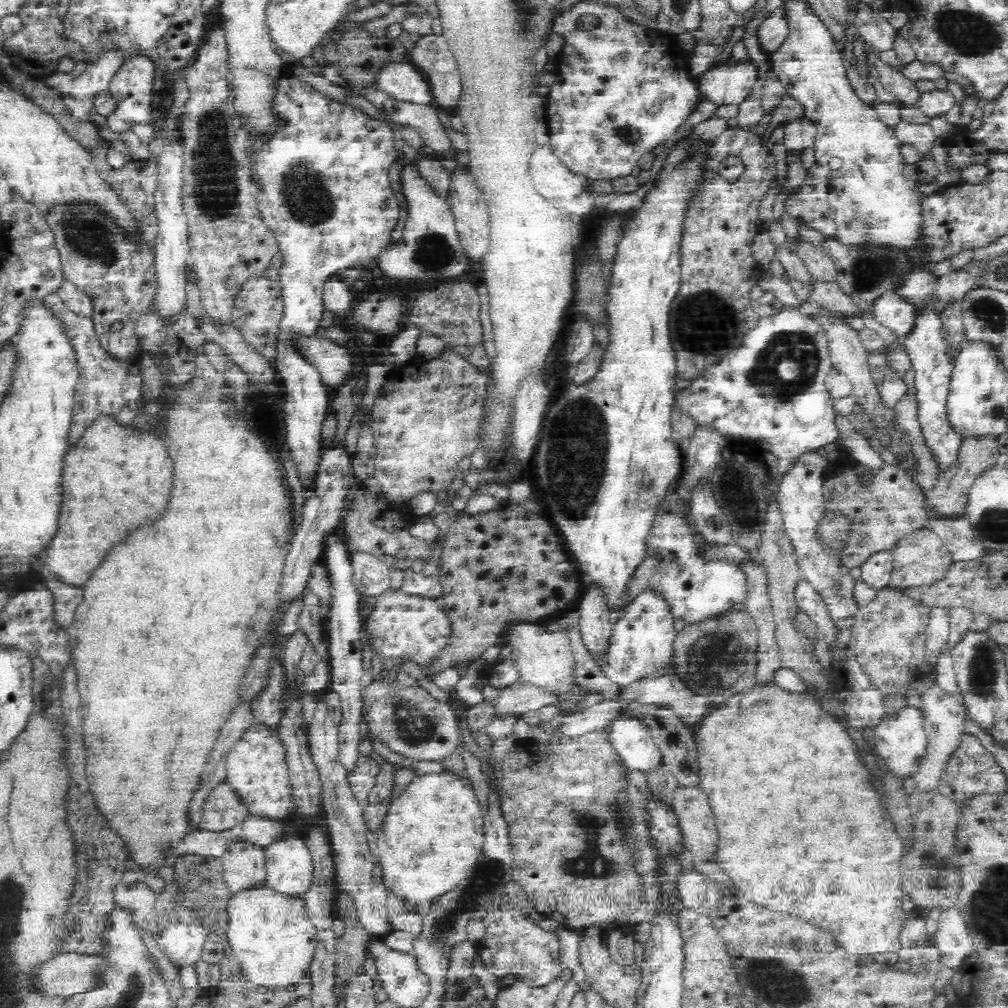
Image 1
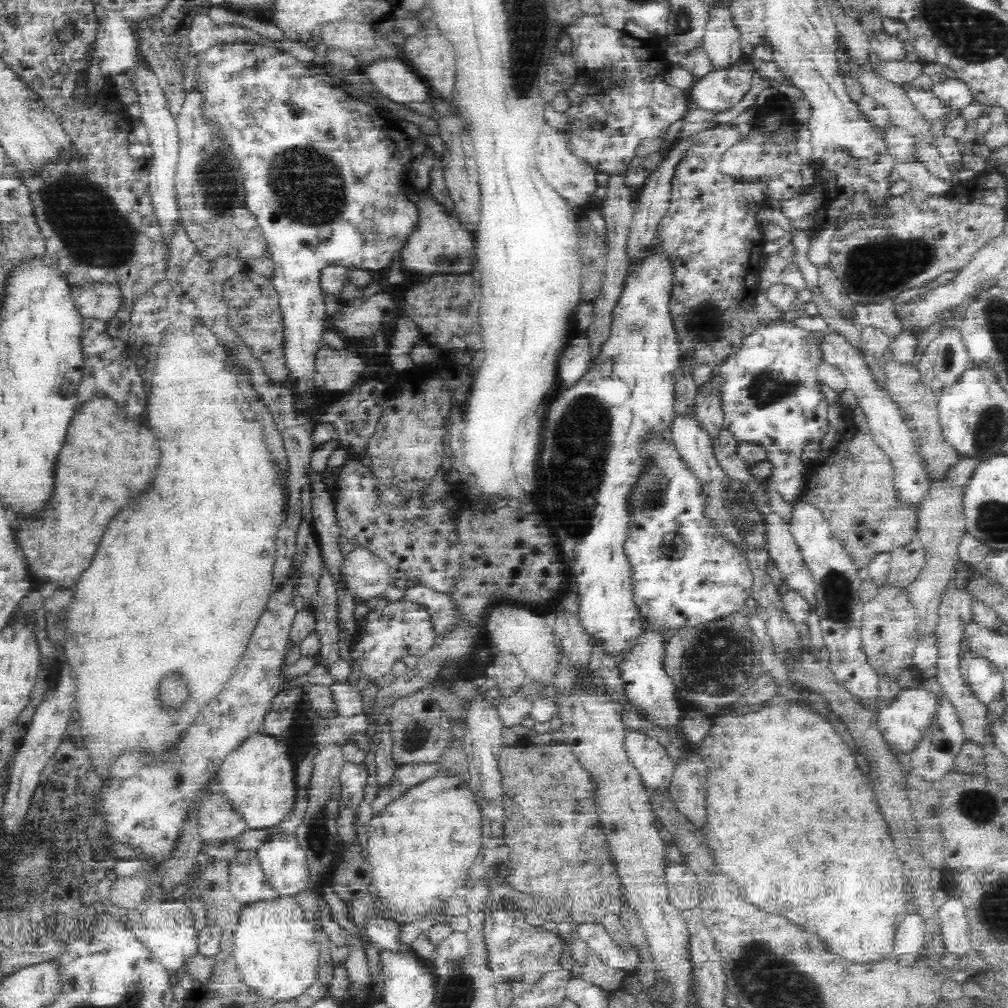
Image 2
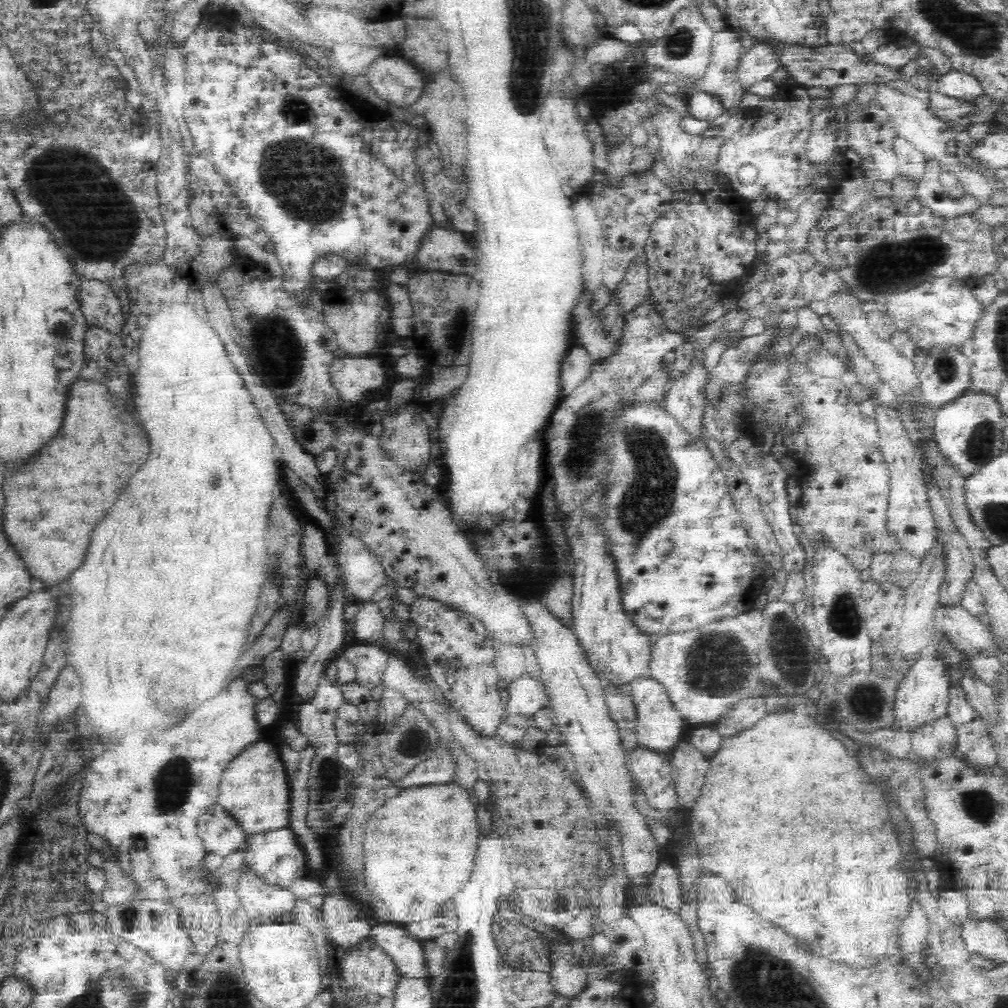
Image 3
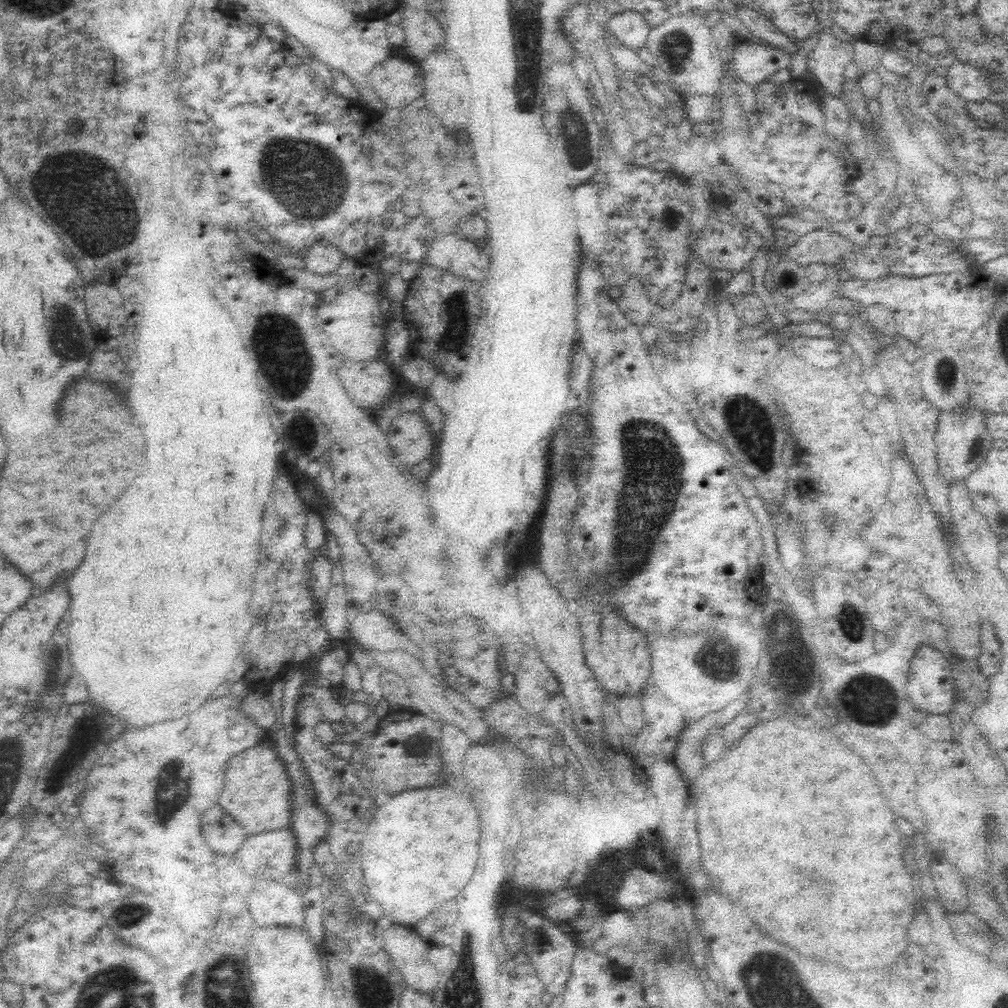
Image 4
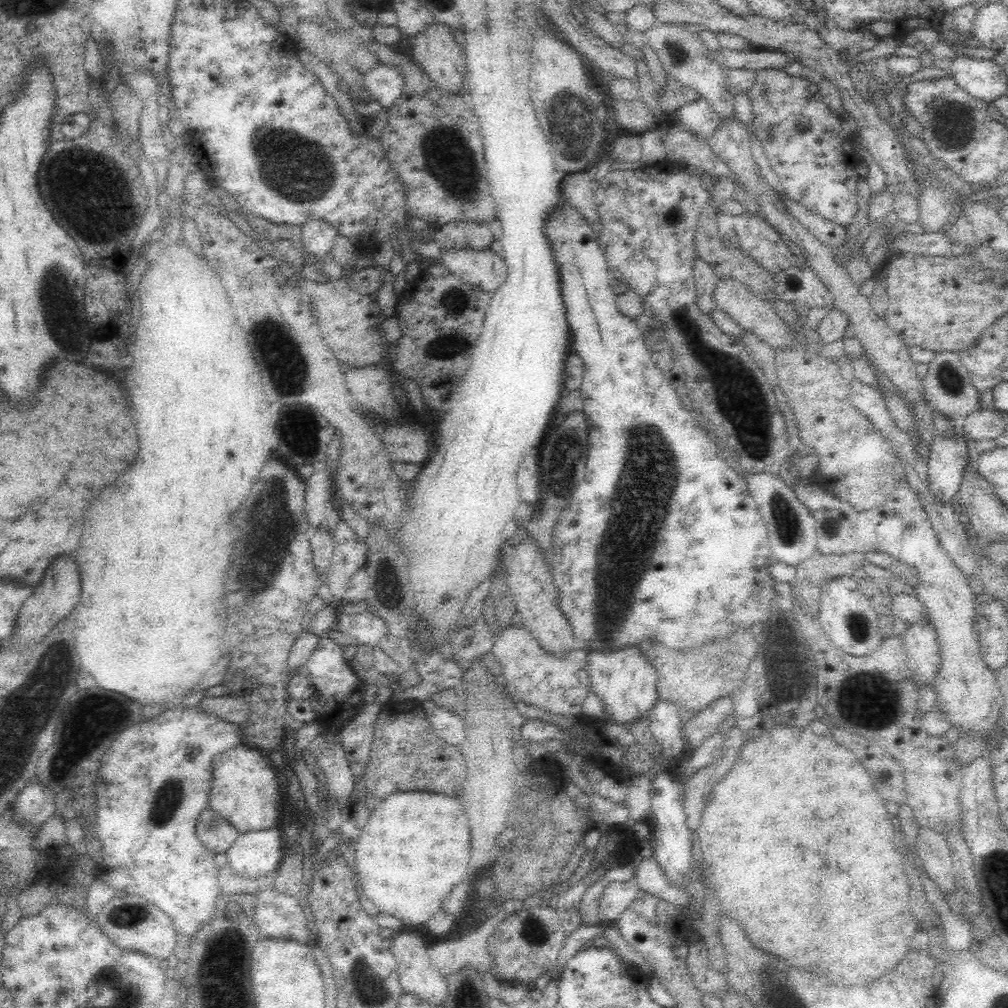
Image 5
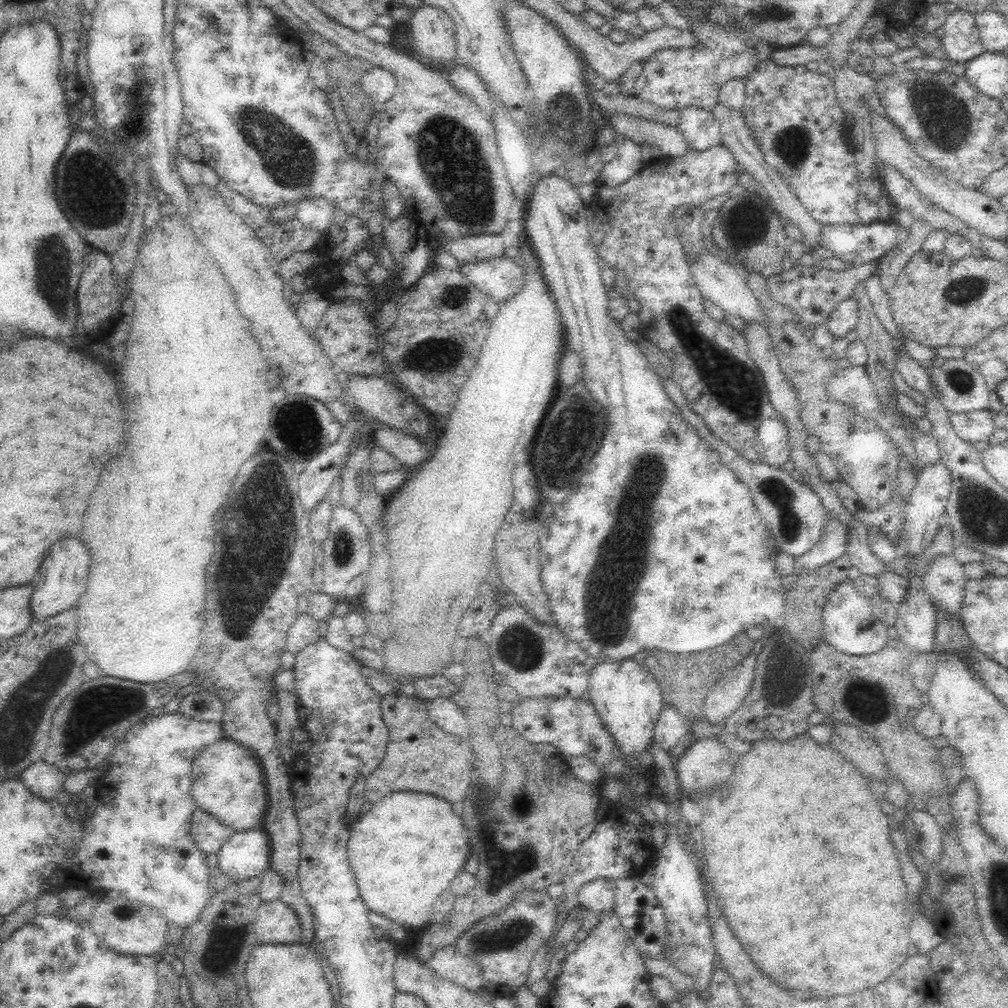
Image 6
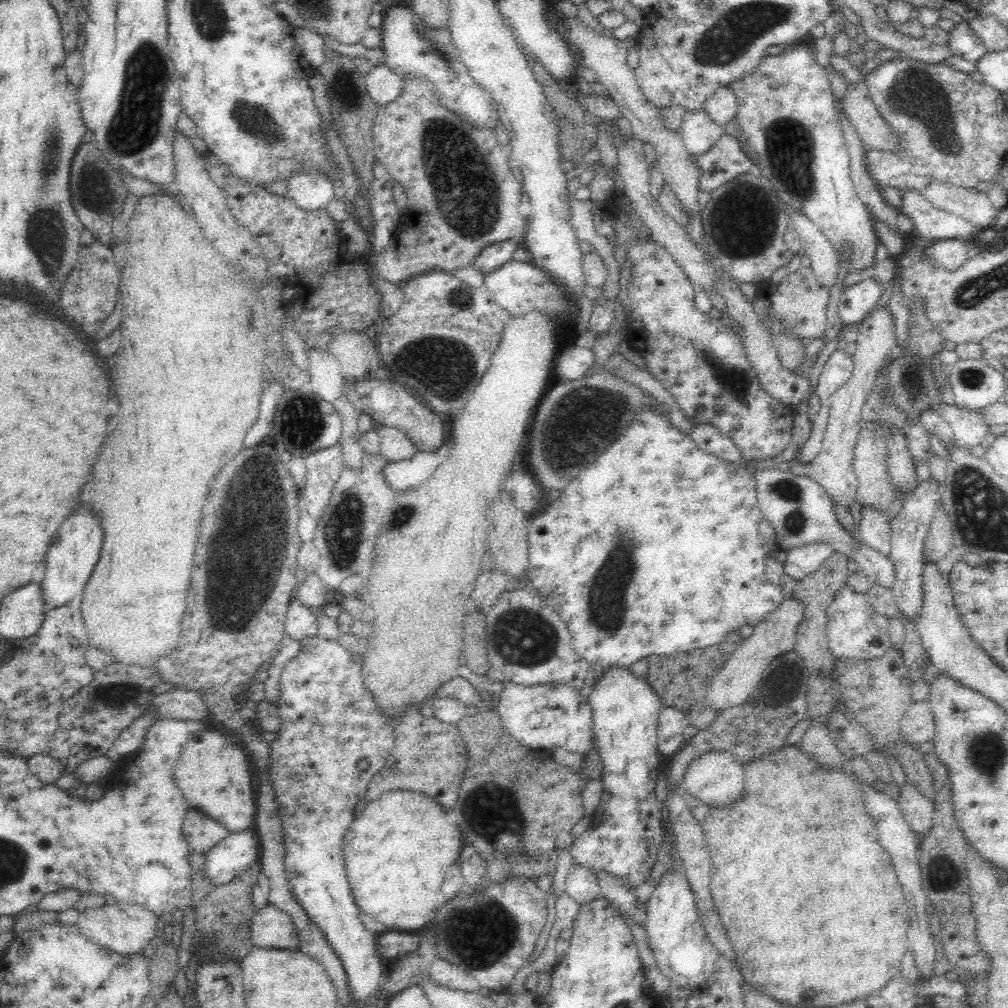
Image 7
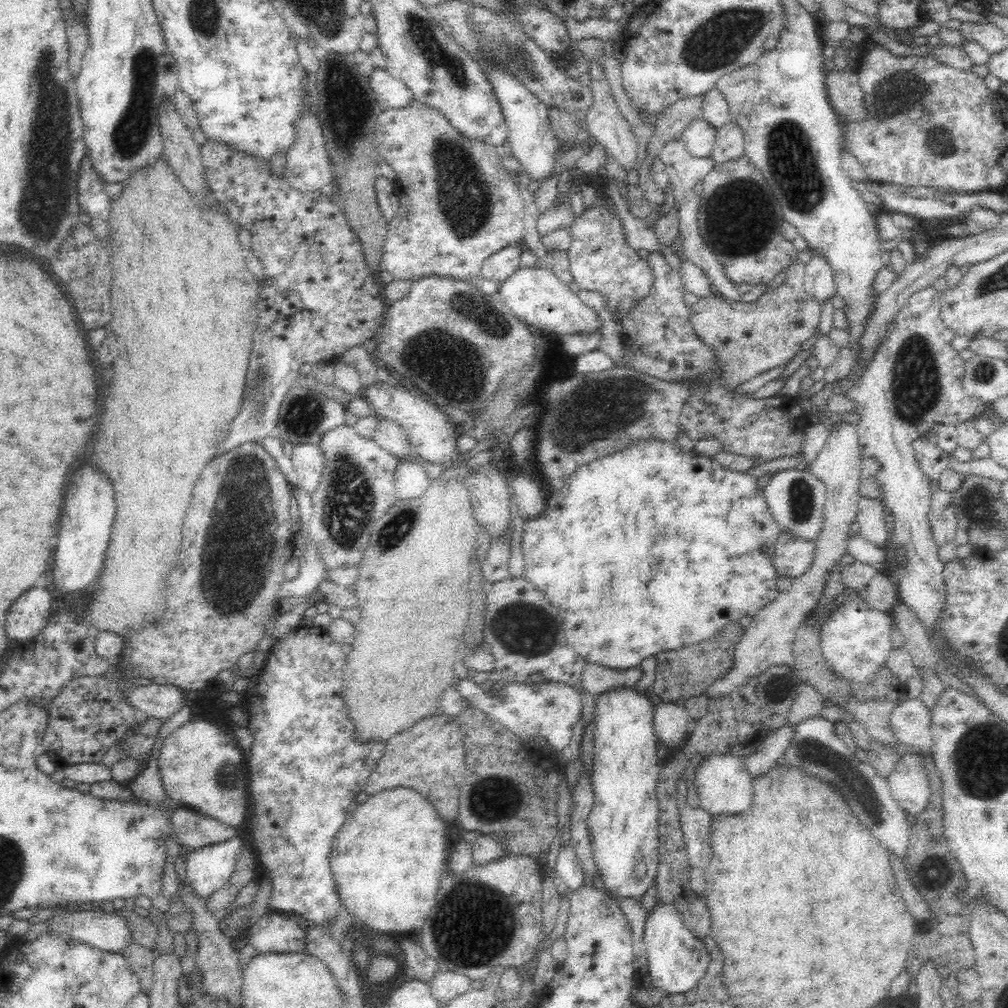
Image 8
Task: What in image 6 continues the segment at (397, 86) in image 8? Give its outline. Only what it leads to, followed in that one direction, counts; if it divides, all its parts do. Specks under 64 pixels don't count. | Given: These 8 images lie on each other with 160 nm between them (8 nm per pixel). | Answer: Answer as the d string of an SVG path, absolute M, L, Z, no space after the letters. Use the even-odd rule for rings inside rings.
M372 67L364 73L358 73L358 85L374 104L386 104L397 91L396 78L384 68Z

